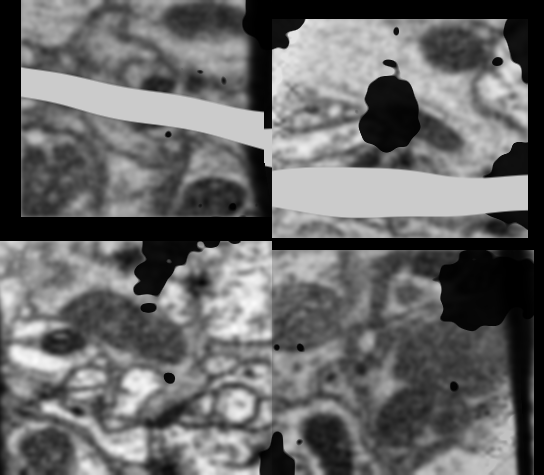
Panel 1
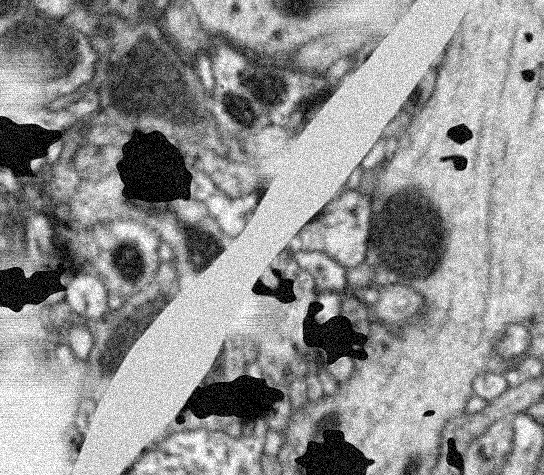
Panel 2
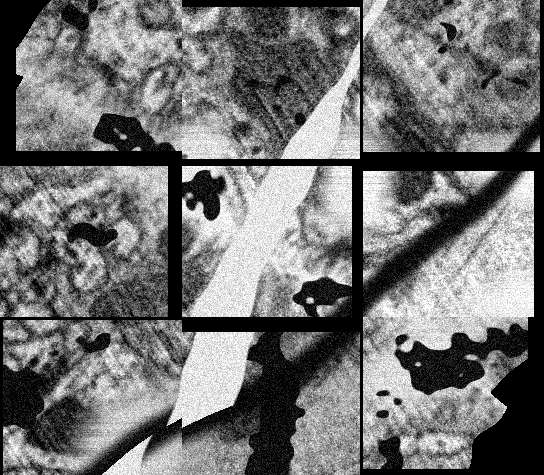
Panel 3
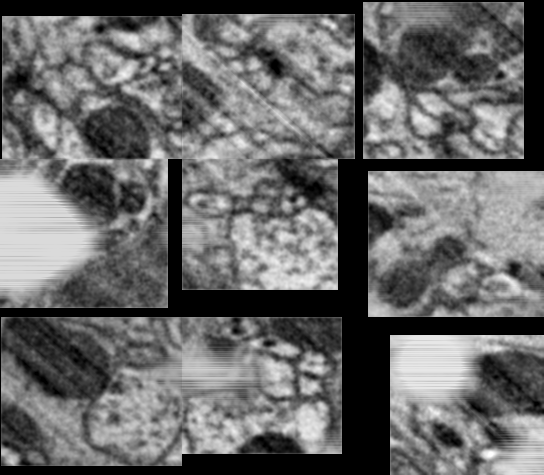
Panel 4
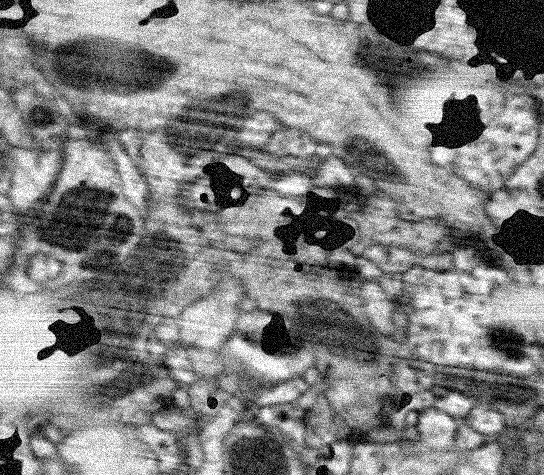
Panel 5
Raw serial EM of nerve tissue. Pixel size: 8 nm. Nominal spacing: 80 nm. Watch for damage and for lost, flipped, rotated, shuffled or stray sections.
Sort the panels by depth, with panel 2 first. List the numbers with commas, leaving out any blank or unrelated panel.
2, 3, 1, 5, 4

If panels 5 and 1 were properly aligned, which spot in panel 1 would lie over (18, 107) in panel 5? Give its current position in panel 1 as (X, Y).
(119, 77)

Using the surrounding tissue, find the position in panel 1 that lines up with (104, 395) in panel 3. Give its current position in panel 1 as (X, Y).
(252, 304)

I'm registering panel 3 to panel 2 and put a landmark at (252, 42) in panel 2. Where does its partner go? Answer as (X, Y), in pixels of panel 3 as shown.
(408, 107)

